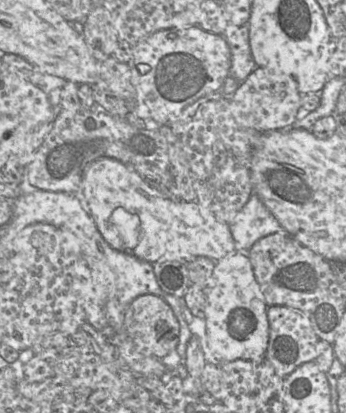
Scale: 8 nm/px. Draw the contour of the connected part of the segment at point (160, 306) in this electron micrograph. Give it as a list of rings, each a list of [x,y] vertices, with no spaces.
[[[153,294],[140,295],[129,304],[124,313],[124,332],[139,352],[159,359],[176,351],[180,339],[180,325],[172,308],[164,299]]]

